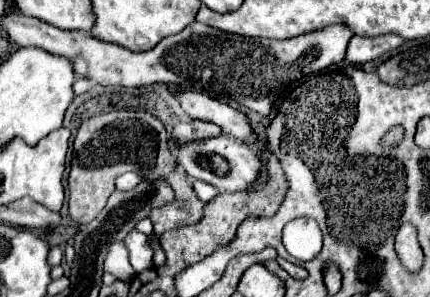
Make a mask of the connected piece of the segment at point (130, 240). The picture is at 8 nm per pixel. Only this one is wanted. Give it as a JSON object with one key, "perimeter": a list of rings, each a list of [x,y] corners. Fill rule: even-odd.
{"perimeter":[[[133,229],[127,237],[125,237],[125,245],[129,249],[129,259],[131,259],[131,265],[133,269],[139,273],[139,271],[145,271],[149,267],[153,267],[153,235],[143,235],[139,233],[137,229]]]}

